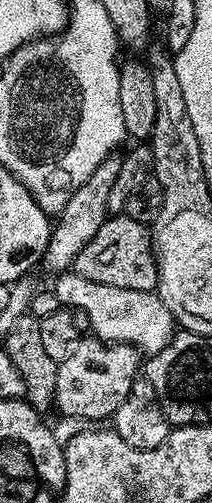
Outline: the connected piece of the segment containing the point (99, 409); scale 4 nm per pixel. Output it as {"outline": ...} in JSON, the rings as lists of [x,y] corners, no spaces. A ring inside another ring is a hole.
{"outline":[[[80,338],[73,358],[65,358],[57,370],[54,407],[75,420],[107,420],[125,402],[133,382],[141,372],[141,353],[132,344],[108,344],[98,338]]]}

